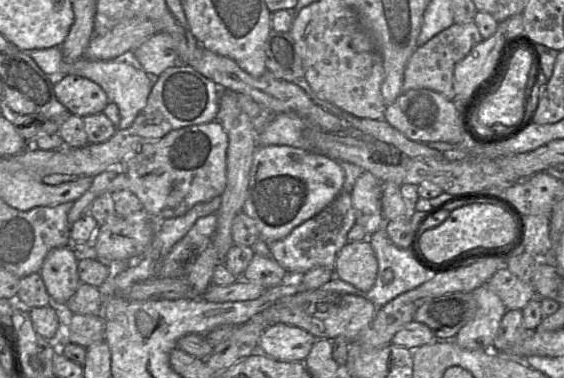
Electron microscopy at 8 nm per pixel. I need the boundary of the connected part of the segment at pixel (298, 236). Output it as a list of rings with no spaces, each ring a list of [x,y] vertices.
[[[341,192],[330,205],[295,227],[284,239],[266,243],[271,257],[289,274],[300,276],[316,267],[334,270],[337,254],[347,243],[347,234],[355,223],[351,193]]]

